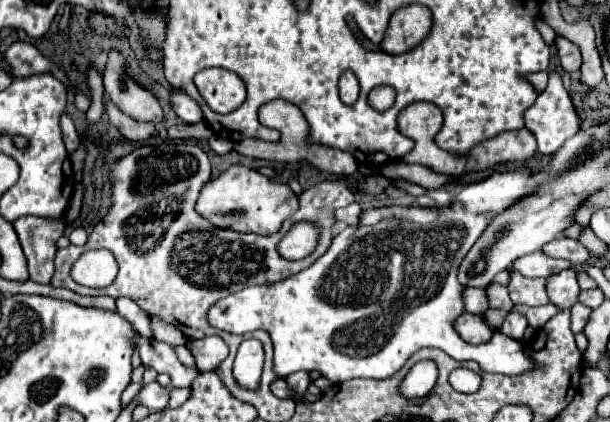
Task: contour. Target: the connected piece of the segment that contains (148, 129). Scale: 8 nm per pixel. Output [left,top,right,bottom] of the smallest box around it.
[105,100,155,142]

